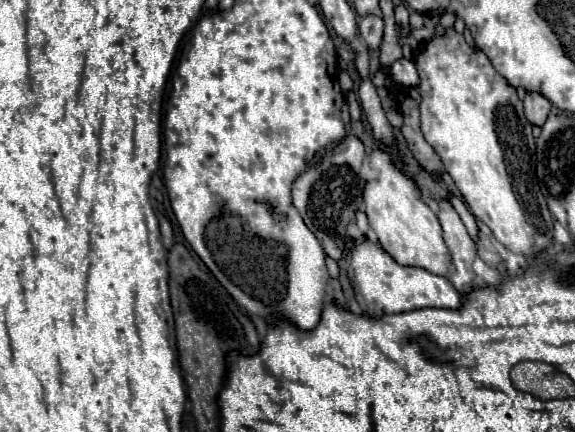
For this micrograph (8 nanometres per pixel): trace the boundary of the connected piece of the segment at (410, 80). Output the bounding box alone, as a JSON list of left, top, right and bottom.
[390,59,418,87]

